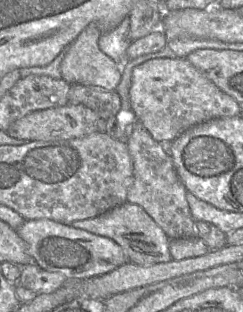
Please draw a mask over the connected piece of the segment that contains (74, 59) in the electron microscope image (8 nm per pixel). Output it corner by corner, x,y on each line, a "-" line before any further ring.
94,23
89,24
72,42
61,62
61,76
69,84
91,85
115,90
121,79
121,67
103,53
98,45
101,31

